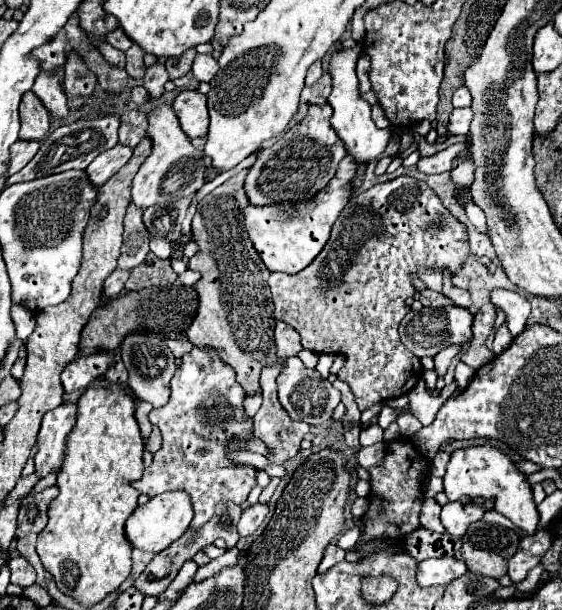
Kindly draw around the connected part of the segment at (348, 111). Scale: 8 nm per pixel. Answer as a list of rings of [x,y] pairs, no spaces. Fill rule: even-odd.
[[[352,47],[352,49],[338,49],[332,53],[330,57],[330,67],[328,73],[332,77],[332,93],[328,95],[328,103],[334,109],[332,115],[332,127],[338,133],[338,137],[344,141],[346,151],[356,157],[358,163],[370,163],[374,159],[378,159],[390,139],[390,129],[378,129],[370,117],[370,105],[368,101],[364,101],[360,97],[358,91],[358,79],[356,79],[356,61],[362,55],[360,47]]]

